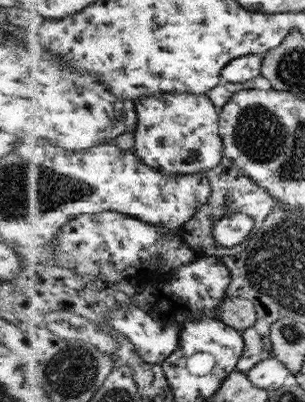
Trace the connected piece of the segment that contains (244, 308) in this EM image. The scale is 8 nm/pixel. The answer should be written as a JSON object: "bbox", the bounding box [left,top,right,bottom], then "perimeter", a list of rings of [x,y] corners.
{"bbox":[217,296,258,332],"perimeter":[[[240,296],[228,297],[217,311],[217,319],[238,330],[250,332],[250,327],[254,327],[258,321],[258,309],[251,299]]]}

